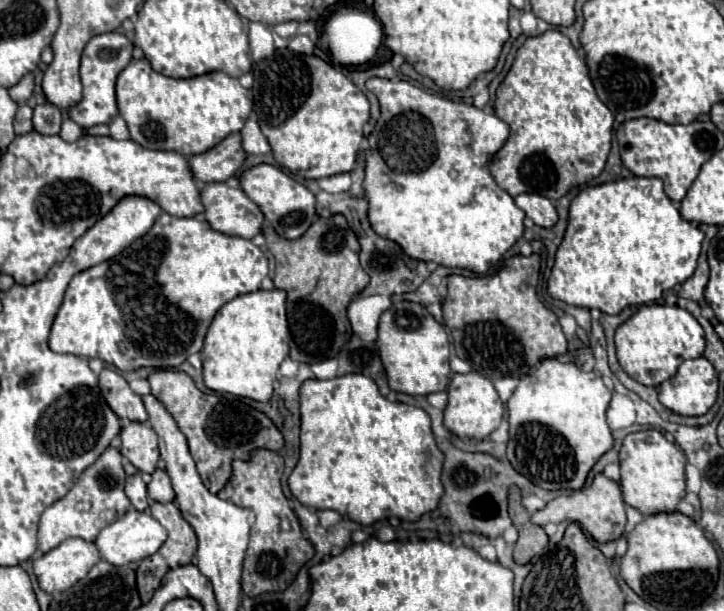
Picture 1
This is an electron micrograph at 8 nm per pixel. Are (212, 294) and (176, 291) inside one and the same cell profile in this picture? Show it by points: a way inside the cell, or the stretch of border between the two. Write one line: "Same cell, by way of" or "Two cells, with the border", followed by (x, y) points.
Same cell, by way of (194, 289)

